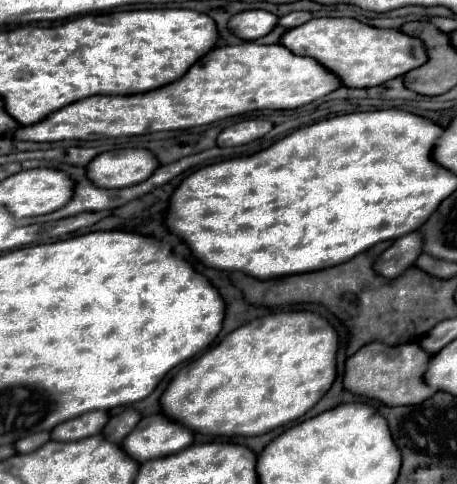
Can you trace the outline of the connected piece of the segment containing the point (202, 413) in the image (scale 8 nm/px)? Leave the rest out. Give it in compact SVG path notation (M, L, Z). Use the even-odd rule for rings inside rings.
M277 312L257 318L231 334L227 334L215 348L207 350L187 366L183 366L169 382L159 398L161 414L173 422L189 428L191 432L207 436L259 436L273 428L295 422L307 414L321 396L331 388L337 370L337 332L333 326L315 312Z

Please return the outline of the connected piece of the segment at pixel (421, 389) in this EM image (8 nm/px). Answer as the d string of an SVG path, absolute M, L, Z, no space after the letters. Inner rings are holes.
M369 342L345 360L343 388L355 396L377 400L389 408L421 404L435 394L435 390L427 386L421 378L427 366L427 360L429 360L429 354L417 344L387 346L383 342Z

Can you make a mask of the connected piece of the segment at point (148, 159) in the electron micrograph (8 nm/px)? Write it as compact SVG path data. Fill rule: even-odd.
M123 148L95 156L87 164L87 174L105 188L121 188L143 182L159 168L157 158L145 148Z

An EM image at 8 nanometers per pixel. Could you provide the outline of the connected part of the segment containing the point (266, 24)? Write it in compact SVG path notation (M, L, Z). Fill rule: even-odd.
M247 10L229 20L229 30L243 40L257 40L267 36L275 28L277 20L279 18L271 12Z

